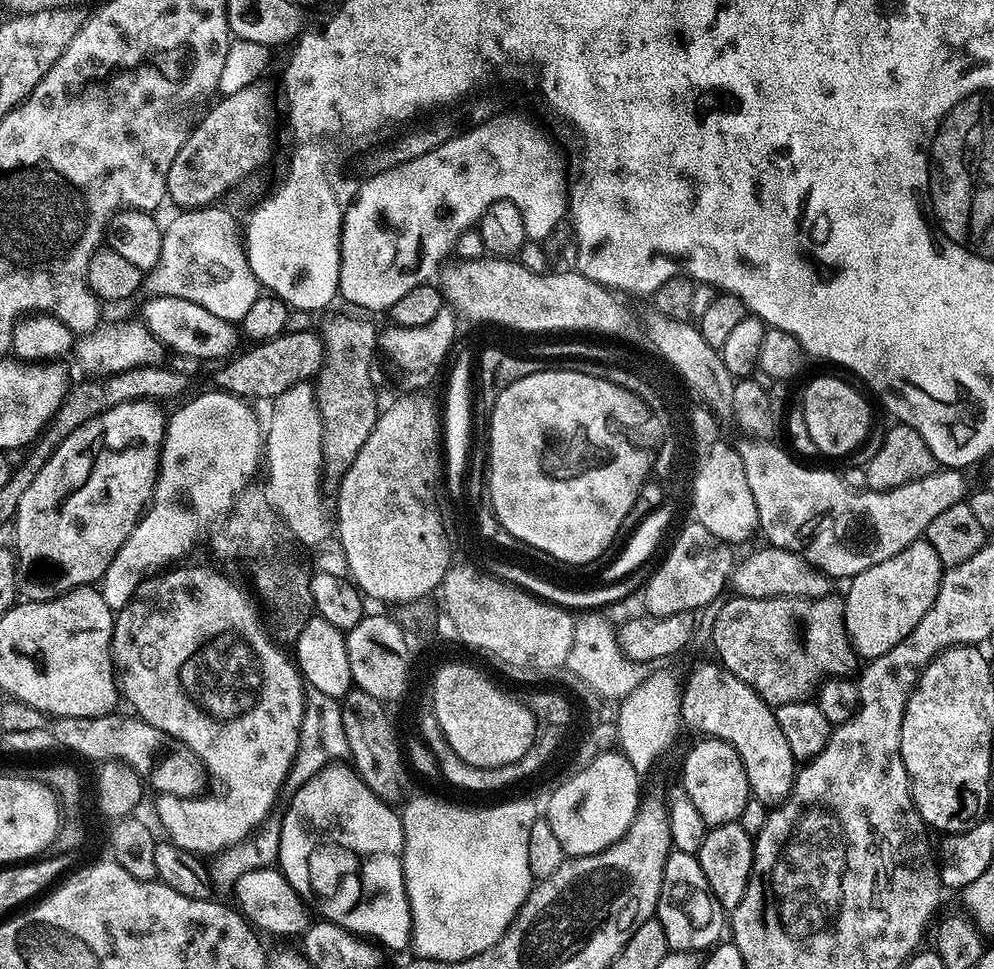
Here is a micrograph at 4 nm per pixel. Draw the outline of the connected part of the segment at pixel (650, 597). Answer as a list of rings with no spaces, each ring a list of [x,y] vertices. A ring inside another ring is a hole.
[[[691,522],[685,525],[685,528],[677,534],[668,557],[657,566],[656,572],[654,568],[642,588],[644,604],[648,607],[645,609],[649,616],[695,613],[696,608],[704,608],[712,603],[715,605],[721,599],[720,591],[724,587],[726,589],[729,587],[732,569],[738,563],[738,556],[732,553],[735,552],[733,545],[706,530],[706,526]]]

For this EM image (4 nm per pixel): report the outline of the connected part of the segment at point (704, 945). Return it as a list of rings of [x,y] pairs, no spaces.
[[[673,850],[666,858],[666,870],[662,870],[662,890],[658,894],[654,917],[662,922],[666,942],[673,952],[707,953],[726,932],[726,910],[714,898],[706,874],[702,874],[699,855],[691,856]]]

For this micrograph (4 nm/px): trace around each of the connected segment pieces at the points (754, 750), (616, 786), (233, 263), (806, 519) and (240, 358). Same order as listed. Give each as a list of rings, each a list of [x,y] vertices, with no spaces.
[[[719,663],[700,664],[688,676],[688,681],[683,681],[680,694],[680,719],[683,727],[693,728],[700,732],[701,737],[713,740],[724,740],[738,752],[738,758],[742,760],[742,766],[746,766],[746,778],[748,779],[748,791],[757,800],[761,800],[765,806],[775,806],[788,796],[792,784],[796,780],[798,762],[794,754],[790,754],[790,746],[786,743],[786,737],[778,727],[773,705],[767,704],[755,690],[746,686],[734,674],[727,672]]]
[[[609,750],[602,752],[598,758],[594,758],[594,762],[571,774],[573,776],[565,784],[558,785],[556,793],[549,798],[546,819],[550,822],[550,827],[554,829],[554,835],[558,837],[558,843],[562,845],[565,857],[589,856],[604,852],[619,842],[634,822],[636,811],[642,803],[641,773],[636,772],[634,766],[630,766],[630,762],[618,750]]]
[[[208,205],[205,208],[183,209],[165,225],[162,254],[158,264],[145,275],[143,287],[149,295],[185,298],[223,321],[238,324],[260,295],[260,287],[249,268],[247,253],[234,234],[234,220],[228,211],[220,207]]]
[[[744,438],[748,440],[735,441],[734,447],[736,453],[742,458],[742,470],[746,470],[746,483],[750,486],[750,494],[754,494],[754,506],[758,506],[758,522],[760,523],[759,531],[764,532],[764,536],[769,545],[773,548],[781,548],[782,550],[790,550],[794,554],[798,554],[806,562],[810,562],[819,571],[824,572],[827,576],[833,578],[851,578],[862,574],[862,570],[870,570],[870,566],[878,566],[878,562],[886,562],[886,558],[894,558],[894,554],[898,554],[902,550],[906,550],[906,546],[910,546],[915,540],[921,539],[927,533],[930,522],[934,522],[934,518],[938,518],[938,514],[942,514],[942,510],[950,510],[950,506],[961,503],[969,495],[968,480],[964,477],[963,471],[954,468],[941,467],[939,470],[926,474],[917,480],[906,482],[897,488],[891,488],[885,492],[874,492],[871,488],[851,488],[843,478],[839,471],[827,472],[824,468],[807,468],[807,463],[801,462],[787,447],[779,448],[773,441],[768,438]]]
[[[285,330],[272,340],[253,343],[252,348],[237,351],[231,358],[225,359],[213,374],[212,380],[217,389],[229,392],[249,402],[265,400],[271,402],[278,394],[290,390],[290,386],[311,381],[324,367],[326,349],[323,339],[312,332],[292,332]]]

